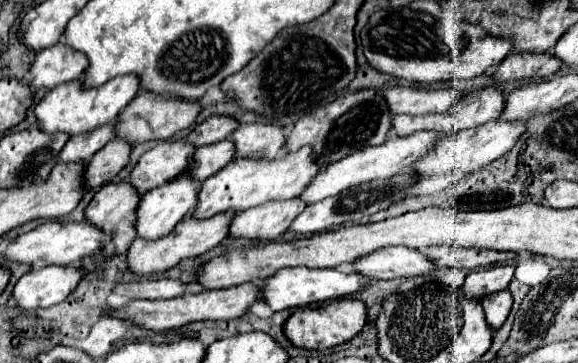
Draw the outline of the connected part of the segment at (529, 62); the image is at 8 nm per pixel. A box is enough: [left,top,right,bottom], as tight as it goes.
[494,54,560,82]

